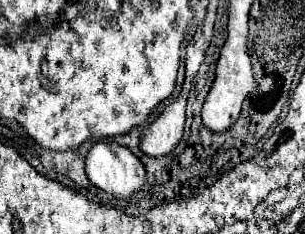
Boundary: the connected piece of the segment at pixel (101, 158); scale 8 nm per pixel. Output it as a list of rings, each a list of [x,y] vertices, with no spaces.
[[[113,141],[91,145],[85,157],[85,173],[95,187],[115,197],[129,197],[145,183],[143,163],[127,147]]]

